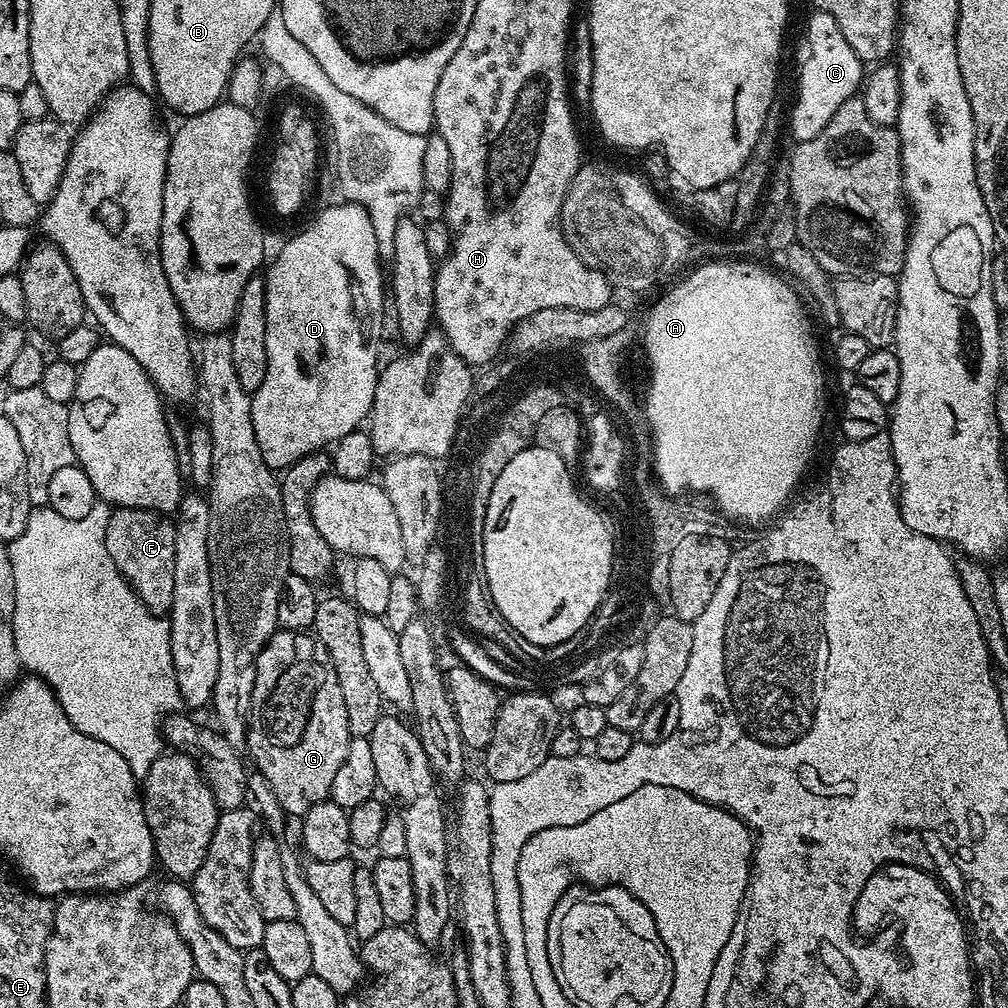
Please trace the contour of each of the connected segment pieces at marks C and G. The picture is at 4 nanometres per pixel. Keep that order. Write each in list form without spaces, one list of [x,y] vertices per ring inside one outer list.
[[[813,11],[811,15],[808,20],[804,92],[800,92],[796,107],[796,136],[808,139],[814,138],[814,134],[822,134],[822,126],[834,118],[838,106],[861,91],[866,76],[864,61],[854,54],[854,50],[850,50],[850,42],[846,42],[842,30],[838,30],[838,22],[834,22],[834,18],[825,12]]]
[[[276,631],[256,659],[246,752],[252,755],[255,771],[264,775],[270,790],[274,790],[274,798],[278,798],[289,817],[302,818],[310,806],[318,806],[318,802],[331,797],[334,774],[348,760],[348,743],[352,737],[350,722],[346,722],[342,686],[338,686],[338,674],[334,674],[334,662],[330,662],[326,646],[307,631]]]

